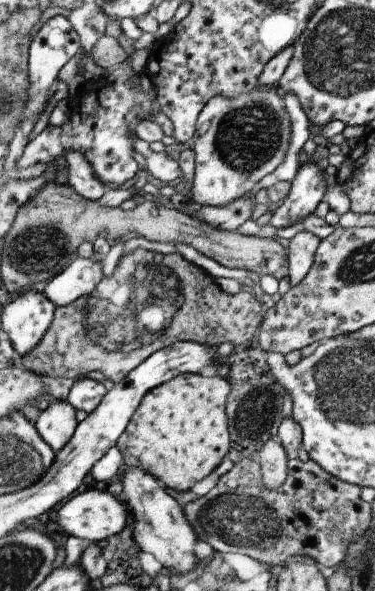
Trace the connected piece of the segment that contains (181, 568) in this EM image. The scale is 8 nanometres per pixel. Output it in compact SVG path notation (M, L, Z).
M128 466L122 474L120 497L132 519L132 539L139 551L152 555L169 573L184 575L194 569L197 561L192 549L198 539L180 505L160 487L160 481L152 473Z

